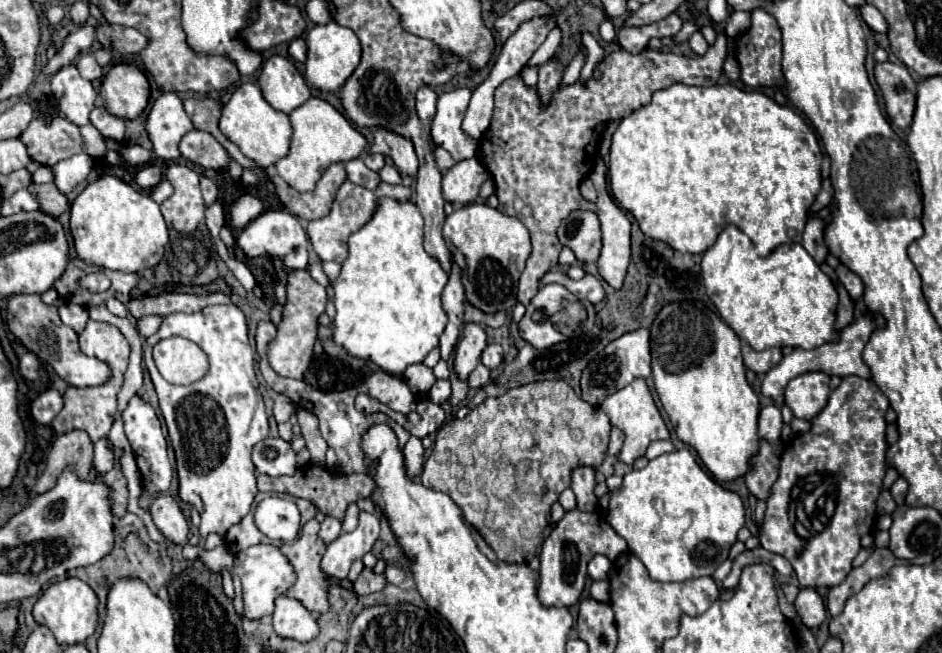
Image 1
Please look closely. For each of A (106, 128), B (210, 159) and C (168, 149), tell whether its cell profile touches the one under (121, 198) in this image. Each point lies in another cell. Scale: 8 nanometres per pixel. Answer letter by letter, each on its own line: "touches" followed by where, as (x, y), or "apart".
A: apart
B: apart
C: apart

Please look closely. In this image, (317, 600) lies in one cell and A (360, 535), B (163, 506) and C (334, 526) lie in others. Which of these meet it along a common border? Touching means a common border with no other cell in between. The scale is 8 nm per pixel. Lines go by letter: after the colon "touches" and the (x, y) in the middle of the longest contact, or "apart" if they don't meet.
A: touches (321, 567)
B: apart
C: touches (319, 536)

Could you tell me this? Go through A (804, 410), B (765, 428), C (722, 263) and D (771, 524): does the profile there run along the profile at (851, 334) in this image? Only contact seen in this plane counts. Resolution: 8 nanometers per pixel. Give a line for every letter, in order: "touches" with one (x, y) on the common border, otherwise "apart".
A: touches (794, 378)
B: touches (781, 416)
C: touches (817, 346)
D: touches (856, 375)

